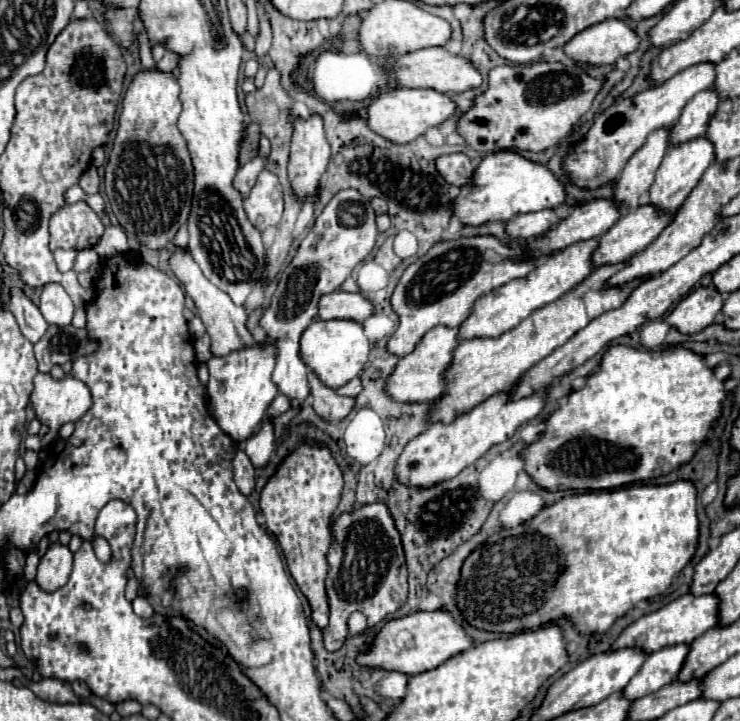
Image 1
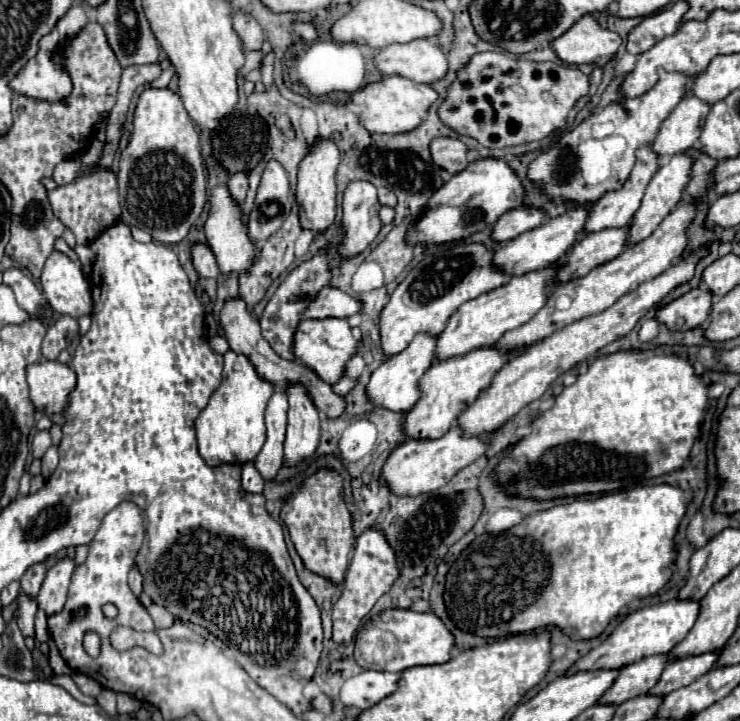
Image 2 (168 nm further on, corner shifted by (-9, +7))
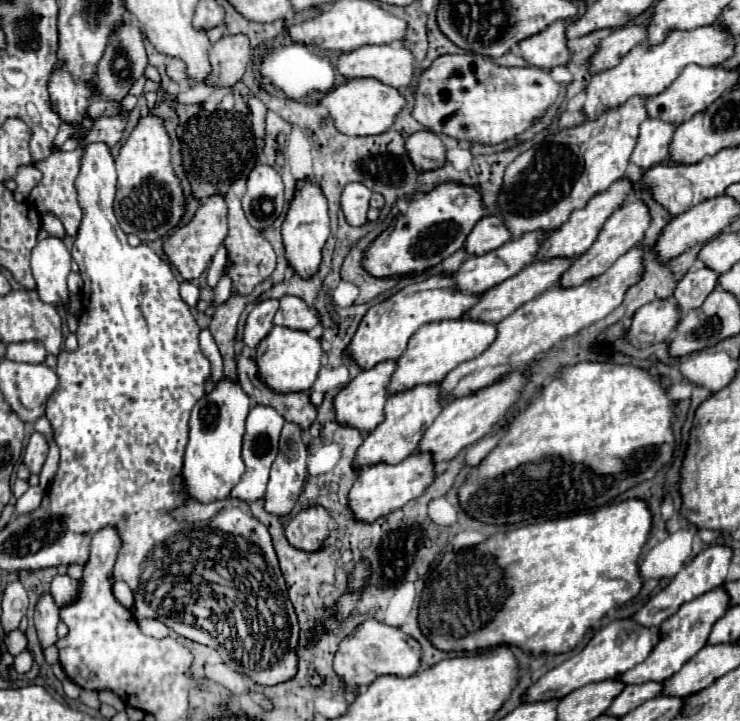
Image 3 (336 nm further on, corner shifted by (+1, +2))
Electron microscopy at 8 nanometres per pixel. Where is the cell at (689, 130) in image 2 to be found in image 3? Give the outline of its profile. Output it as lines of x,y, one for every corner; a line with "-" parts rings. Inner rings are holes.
647,118
645,122
641,122
631,162
639,168
649,168
663,162
669,156
669,142
673,132
675,126
661,120

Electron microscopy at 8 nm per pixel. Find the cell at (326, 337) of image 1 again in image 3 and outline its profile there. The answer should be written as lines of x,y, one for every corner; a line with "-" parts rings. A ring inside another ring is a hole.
273,326
271,332
259,342
253,360
257,362
257,376
261,378
261,382
265,382
265,386
277,390
279,394
291,394
293,390
305,392
315,384
321,370
323,354
325,352
321,348
321,340
309,338
307,332

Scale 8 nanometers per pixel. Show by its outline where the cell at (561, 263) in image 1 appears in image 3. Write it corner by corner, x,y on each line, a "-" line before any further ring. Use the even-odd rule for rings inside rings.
465,318
431,322
421,326
421,330
417,330
417,334
409,338
405,352
397,360
397,370
389,380
389,394
399,394
401,390
411,390
413,386
419,384
429,384
429,382
439,384
461,362
477,358
495,340
495,336
497,336
495,324
465,320

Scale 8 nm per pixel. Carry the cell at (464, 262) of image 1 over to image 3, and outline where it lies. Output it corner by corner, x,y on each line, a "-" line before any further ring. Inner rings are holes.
427,276
369,308
361,320
361,326
357,328
357,334
353,336
353,342
349,342
349,356
361,370
373,368
385,360
397,360
417,328
421,328
425,322
441,322
441,318
459,318
477,302
477,298
479,296
461,294
453,276

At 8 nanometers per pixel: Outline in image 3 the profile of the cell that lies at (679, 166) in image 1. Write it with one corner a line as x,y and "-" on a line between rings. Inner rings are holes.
641,200
621,206
619,210
615,210
611,214
609,222
605,222
605,226
601,228
597,242
593,242
593,246
585,254
577,256
577,262
573,262
573,266
569,266
569,274
565,274
565,278
561,278
561,282
557,282
557,284
559,286
581,286
581,282
587,282
589,278
597,278
597,274
603,274
621,254
625,254
627,250
631,250
633,246
637,246
643,240
647,226
649,226
649,208

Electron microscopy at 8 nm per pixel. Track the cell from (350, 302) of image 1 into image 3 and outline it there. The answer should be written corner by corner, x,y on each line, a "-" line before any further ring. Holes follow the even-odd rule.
283,296
279,298
279,310
273,318
273,324
293,328
293,330
309,330
319,322
319,314
315,308
309,308
301,298

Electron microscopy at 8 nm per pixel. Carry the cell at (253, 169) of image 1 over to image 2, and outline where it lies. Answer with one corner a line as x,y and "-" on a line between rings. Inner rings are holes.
235,173
235,175
231,175
229,181
227,181
227,185
229,185
231,197
235,197
237,201
243,201
245,195
247,195
247,189
249,189
247,173

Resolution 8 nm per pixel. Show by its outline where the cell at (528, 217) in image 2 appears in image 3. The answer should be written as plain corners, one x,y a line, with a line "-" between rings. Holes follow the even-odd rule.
483,216
471,230
465,242
465,252
469,256
481,256
491,250
497,250
499,246
509,242
509,238
511,234
499,216

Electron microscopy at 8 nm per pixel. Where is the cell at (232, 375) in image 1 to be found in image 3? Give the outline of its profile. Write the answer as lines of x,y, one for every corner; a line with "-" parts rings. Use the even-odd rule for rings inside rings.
223,378
217,388
203,396
191,412
191,434
185,448
181,478
187,498
201,504
223,500
241,480
245,464
241,460
241,442
245,434
245,418
251,410
251,400
237,382

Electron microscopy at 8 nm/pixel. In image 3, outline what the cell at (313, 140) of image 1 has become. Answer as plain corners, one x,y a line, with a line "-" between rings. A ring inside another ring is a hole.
305,182
301,190
295,194
289,212
283,222
283,244
285,244
285,258
293,272
301,278
311,278
319,272
321,266
321,248
329,238
329,216
327,216
327,200
321,188
313,182

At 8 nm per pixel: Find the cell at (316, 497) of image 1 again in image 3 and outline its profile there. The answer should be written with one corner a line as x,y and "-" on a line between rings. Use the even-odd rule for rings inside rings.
321,506
301,510
291,518
289,526
285,528
285,536
295,548
317,550
327,540
329,520
329,512

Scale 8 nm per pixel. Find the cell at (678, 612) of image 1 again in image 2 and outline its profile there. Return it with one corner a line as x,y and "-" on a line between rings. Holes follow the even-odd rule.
673,599
667,603
659,603
659,605
635,611
635,613
627,615
625,621
599,647
591,649
567,673
575,673
579,669
617,669
617,667
631,665
649,655
669,653
693,629
697,615
699,615
699,603
681,601
681,599

